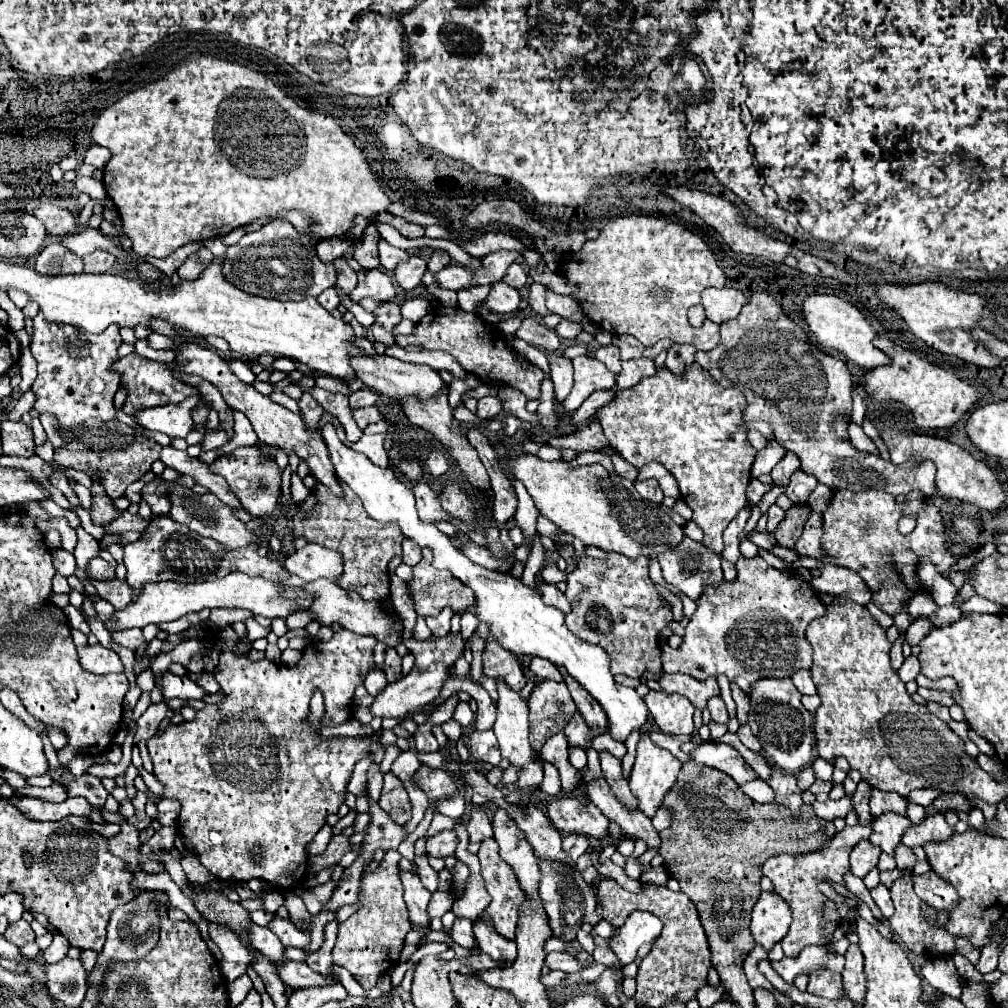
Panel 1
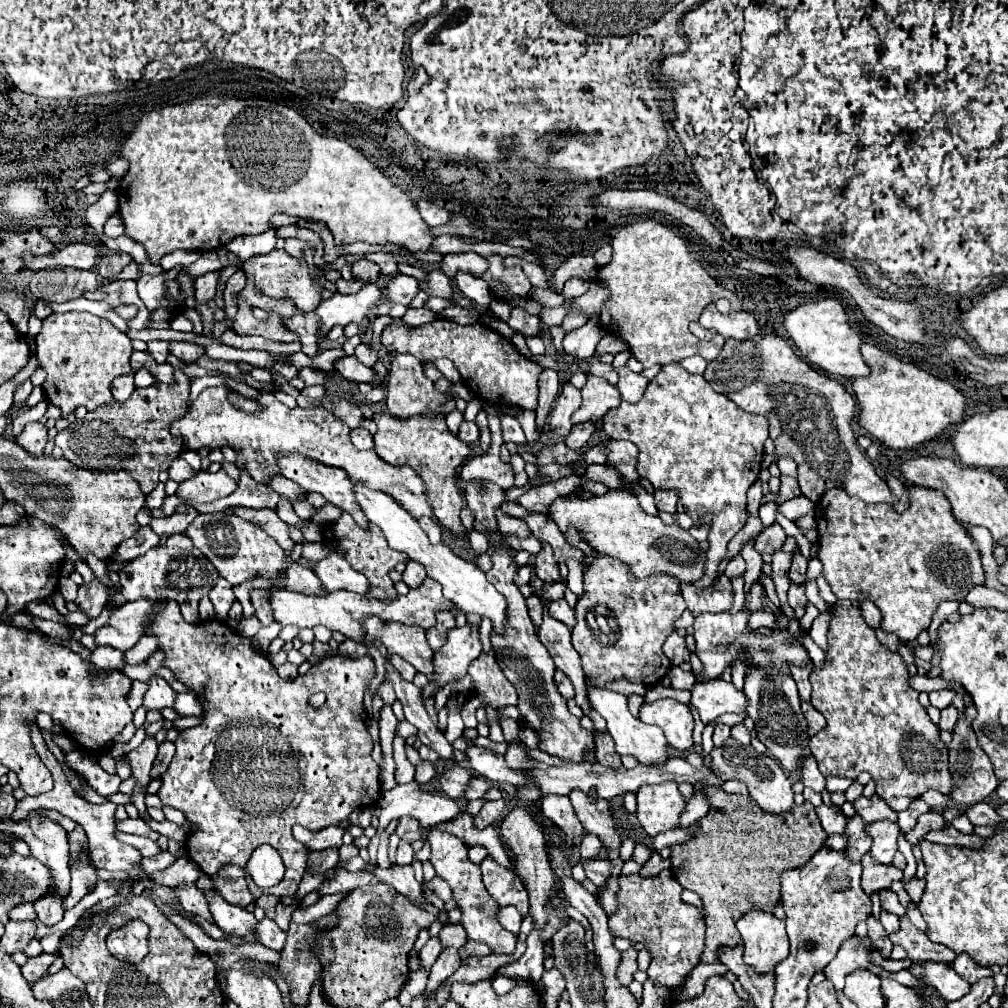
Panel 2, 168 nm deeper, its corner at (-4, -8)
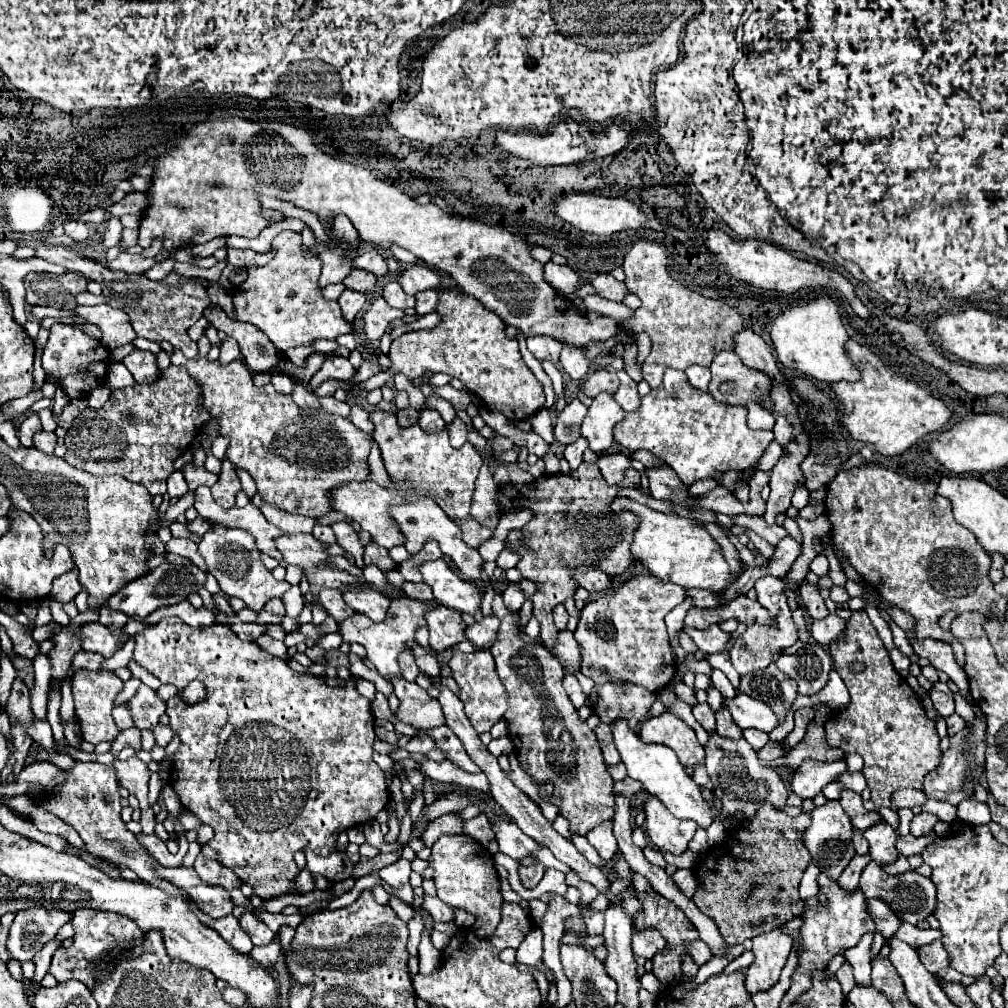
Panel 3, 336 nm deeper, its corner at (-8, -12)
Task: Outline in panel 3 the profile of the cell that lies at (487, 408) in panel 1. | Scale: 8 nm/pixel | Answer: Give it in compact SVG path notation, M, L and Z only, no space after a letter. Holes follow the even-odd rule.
M457 416L449 426L445 426L447 428L447 432L449 432L449 442L451 442L451 446L453 448L461 448L463 444L465 444L465 440L467 440L467 426L465 426L465 422Z

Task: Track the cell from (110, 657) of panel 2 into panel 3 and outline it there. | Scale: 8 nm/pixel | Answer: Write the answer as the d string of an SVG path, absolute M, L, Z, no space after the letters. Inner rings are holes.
M79 650L71 662L71 670L77 672L77 670L97 670L101 666L103 658L97 656L97 654L91 654L91 652L85 652L85 650Z

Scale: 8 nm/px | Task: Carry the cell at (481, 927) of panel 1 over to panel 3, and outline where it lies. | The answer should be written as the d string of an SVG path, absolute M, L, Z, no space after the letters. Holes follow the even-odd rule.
M465 834L441 836L431 848L429 866L435 870L433 880L437 886L437 898L441 898L451 908L471 912L477 918L473 926L475 932L479 936L491 936L491 932L495 932L495 924L499 924L503 896L499 890L499 874L489 850Z

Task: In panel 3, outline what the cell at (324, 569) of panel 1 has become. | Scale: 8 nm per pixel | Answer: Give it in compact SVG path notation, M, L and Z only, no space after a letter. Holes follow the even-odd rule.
M349 588L343 598L347 600L347 604L351 604L351 608L355 612L361 612L361 614L367 614L373 622L381 622L385 620L387 616L387 610L389 610L389 604L391 604L391 598L383 596L381 592L377 590L371 590L371 588Z

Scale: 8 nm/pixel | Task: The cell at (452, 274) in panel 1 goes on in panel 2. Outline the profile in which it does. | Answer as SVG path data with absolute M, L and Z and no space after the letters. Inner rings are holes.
M433 270L433 272L429 272L429 282L427 282L425 292L427 292L429 296L451 298L451 296L453 296L453 282L451 282L451 278L445 276L443 272Z

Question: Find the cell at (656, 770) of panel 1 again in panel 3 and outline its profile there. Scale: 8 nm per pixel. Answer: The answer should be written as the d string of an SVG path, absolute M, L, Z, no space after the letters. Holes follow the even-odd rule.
M655 796L647 800L645 816L647 836L661 852L683 854L687 850L687 844L697 830L691 820L675 820L675 816L671 816L671 812L667 812L667 808L659 800L655 800Z

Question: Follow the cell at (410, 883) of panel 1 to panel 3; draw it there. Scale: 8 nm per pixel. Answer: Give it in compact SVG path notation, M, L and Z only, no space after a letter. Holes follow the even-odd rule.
M405 858L379 870L379 878L391 888L399 888L403 884L409 884L409 874L411 874L411 864Z

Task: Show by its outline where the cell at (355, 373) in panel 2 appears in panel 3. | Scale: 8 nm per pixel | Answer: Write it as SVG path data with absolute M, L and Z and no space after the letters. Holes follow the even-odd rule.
M327 354L319 372L315 372L309 380L309 388L321 386L325 380L351 380L355 376L355 368L351 362L339 354Z

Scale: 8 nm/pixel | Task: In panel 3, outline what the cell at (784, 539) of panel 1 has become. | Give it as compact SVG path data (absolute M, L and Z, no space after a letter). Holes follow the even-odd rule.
M803 582L803 586L799 588L799 596L801 596L801 600L803 600L803 604L805 604L805 608L813 620L821 620L829 614L819 590L815 586L811 586L809 582Z

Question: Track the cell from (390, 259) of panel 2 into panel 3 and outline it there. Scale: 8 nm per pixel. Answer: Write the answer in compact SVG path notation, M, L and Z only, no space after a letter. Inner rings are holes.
M377 248L361 250L361 252L353 258L353 266L355 266L355 268L361 268L361 270L367 270L367 272L373 272L375 276L387 274L387 264L385 264L385 260L383 260L383 254L381 254Z

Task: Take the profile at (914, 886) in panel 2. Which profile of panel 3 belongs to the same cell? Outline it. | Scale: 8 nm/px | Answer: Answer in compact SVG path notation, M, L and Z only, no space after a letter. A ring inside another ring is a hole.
M869 862L867 868L861 874L861 882L859 882L859 890L863 892L865 898L877 898L889 904L889 908L895 912L895 916L901 922L909 922L913 926L917 926L919 922L923 922L927 916L931 916L935 912L935 904L937 904L937 896L935 896L935 884L931 882L931 878L925 878L921 874L917 874L915 870L909 870L905 874L899 876L889 876L887 872L883 872L883 868L875 862Z

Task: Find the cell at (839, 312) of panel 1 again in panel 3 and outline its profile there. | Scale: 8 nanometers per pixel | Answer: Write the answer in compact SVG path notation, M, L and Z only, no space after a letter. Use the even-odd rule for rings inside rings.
M821 296L811 300L809 304L801 304L781 312L771 324L771 342L775 346L777 358L783 366L803 374L811 380L821 382L839 382L839 380L857 380L859 370L845 356L845 340L849 338L847 330L841 324L837 304L829 296Z

